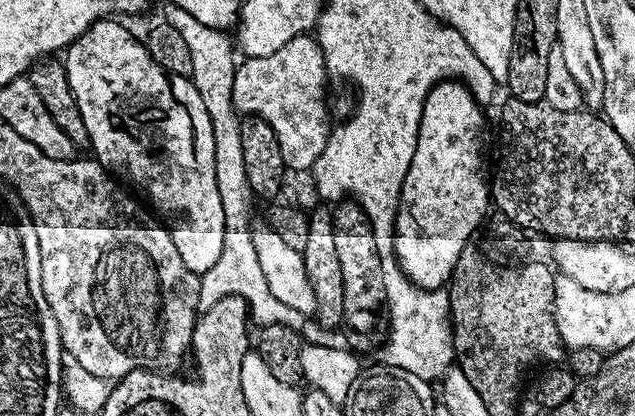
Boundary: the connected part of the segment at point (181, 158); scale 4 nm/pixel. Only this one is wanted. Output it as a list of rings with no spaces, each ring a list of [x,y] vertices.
[[[116,19],[95,21],[77,41],[68,46],[66,60],[64,61],[64,69],[68,73],[70,87],[74,91],[76,106],[78,111],[82,111],[82,123],[86,123],[86,131],[92,140],[91,152],[96,152],[93,153],[95,160],[99,161],[105,169],[113,174],[121,173],[128,181],[136,181],[137,187],[152,200],[153,207],[151,206],[151,208],[158,214],[159,220],[163,222],[168,234],[174,239],[174,247],[178,247],[178,255],[182,255],[182,263],[186,263],[186,267],[191,273],[201,275],[210,271],[214,263],[218,261],[218,257],[222,255],[223,231],[226,230],[222,200],[218,193],[218,181],[215,179],[214,130],[211,127],[210,114],[206,111],[206,106],[202,103],[198,88],[195,87],[191,79],[169,76],[162,67],[158,67],[158,63],[154,63],[154,59],[148,54],[148,49],[143,40],[135,37],[126,26],[119,25],[118,22],[112,20]]]

